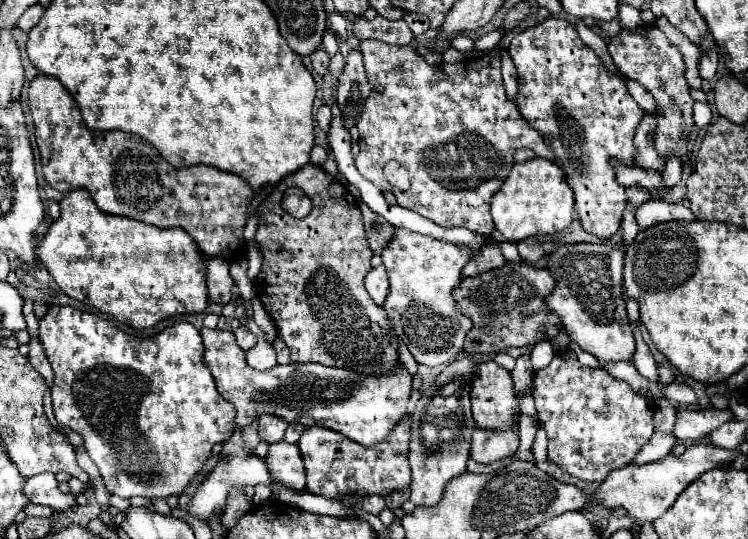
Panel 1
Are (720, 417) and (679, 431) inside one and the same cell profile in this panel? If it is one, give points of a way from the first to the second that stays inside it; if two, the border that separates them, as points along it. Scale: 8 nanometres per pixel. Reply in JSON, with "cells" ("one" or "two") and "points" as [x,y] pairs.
{"cells":"one","points":[[699,428]]}

